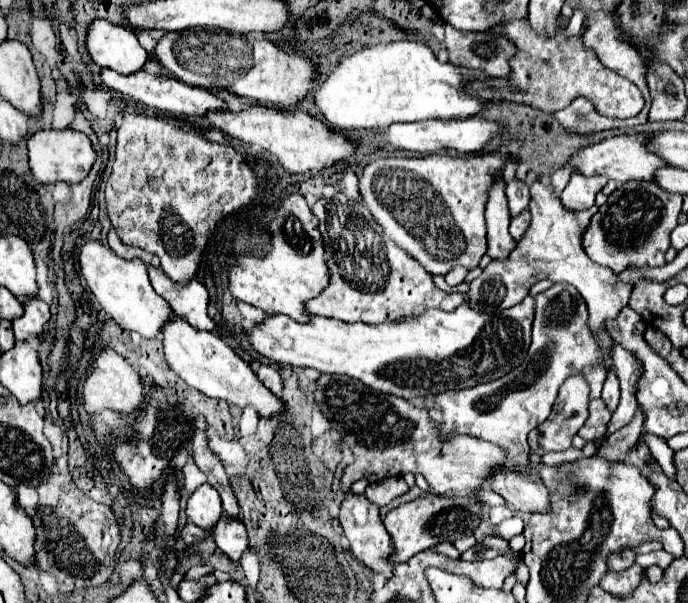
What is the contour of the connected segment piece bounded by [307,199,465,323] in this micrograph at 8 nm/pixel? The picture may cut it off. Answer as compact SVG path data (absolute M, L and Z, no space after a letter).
M319 199L313 207L313 213L319 219L319 231L325 241L325 257L331 279L329 287L307 303L309 313L341 319L345 323L383 323L413 317L433 307L453 311L465 303L465 295L449 295L435 287L431 275L383 233L381 225L373 219L363 203Z

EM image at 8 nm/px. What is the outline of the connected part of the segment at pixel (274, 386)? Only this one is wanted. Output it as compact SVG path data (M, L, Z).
M263 365L259 371L257 371L257 377L263 381L263 385L267 389L271 389L273 395L281 397L283 395L283 381L281 381L281 375L277 369L269 367L269 365Z

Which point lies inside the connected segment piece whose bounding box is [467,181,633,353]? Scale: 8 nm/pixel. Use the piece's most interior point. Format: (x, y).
(551, 249)

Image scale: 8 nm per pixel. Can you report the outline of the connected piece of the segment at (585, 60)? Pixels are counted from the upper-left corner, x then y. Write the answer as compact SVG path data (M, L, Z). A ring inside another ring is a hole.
M527 19L509 21L509 23L503 23L503 27L505 27L503 35L509 37L509 41L513 41L517 45L517 57L511 61L509 79L513 85L517 85L525 93L489 91L489 89L481 87L479 95L483 99L507 99L507 101L537 107L545 113L555 113L555 111L567 107L577 97L589 97L601 115L617 117L617 119L635 117L643 109L643 95L637 89L637 85L619 77L611 69L605 69L597 61L597 57L593 57L595 53L583 47L581 37L567 39L563 25L561 25L561 31L553 39L537 35L531 29Z

